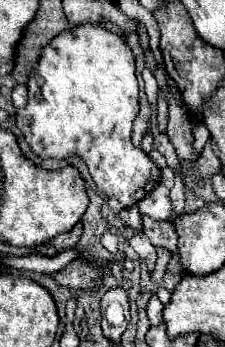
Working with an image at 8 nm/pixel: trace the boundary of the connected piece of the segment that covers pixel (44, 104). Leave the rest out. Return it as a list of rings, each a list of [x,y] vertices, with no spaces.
[[[76,26],[74,30],[58,34],[56,40],[42,50],[40,64],[28,82],[28,104],[16,112],[16,124],[38,156],[64,160],[70,154],[78,154],[86,162],[96,186],[106,192],[106,196],[114,196],[124,208],[138,204],[160,184],[160,168],[144,150],[134,148],[130,142],[130,128],[138,114],[138,82],[134,72],[134,54],[122,36],[102,26]]]

